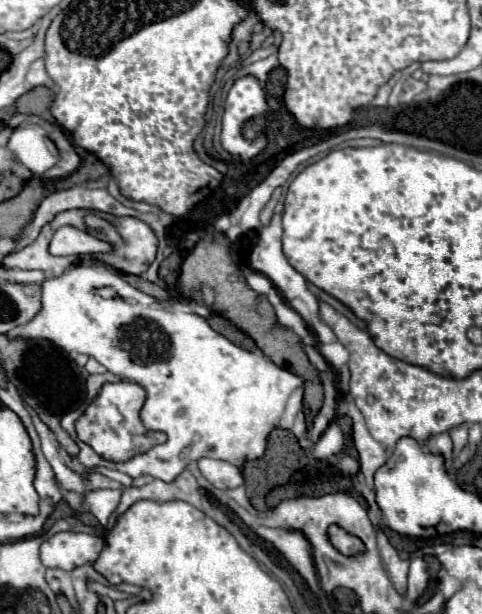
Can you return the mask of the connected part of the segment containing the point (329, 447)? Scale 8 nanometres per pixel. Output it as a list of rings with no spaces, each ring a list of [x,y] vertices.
[[[332,422],[324,430],[324,434],[320,436],[320,440],[316,442],[312,454],[314,454],[314,458],[330,458],[330,456],[338,454],[342,450],[342,446],[344,446],[342,430],[340,430],[340,426],[336,422]]]

